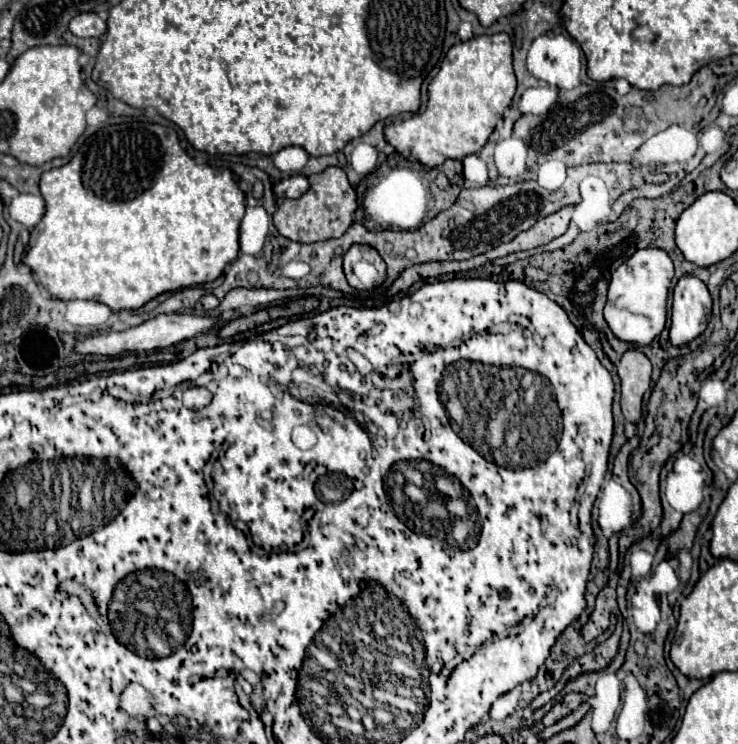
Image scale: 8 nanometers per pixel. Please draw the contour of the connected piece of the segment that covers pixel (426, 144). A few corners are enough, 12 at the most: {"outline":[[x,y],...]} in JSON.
{"outline":[[506,33],[450,47],[426,111],[386,125],[408,161],[478,153],[514,91]]}

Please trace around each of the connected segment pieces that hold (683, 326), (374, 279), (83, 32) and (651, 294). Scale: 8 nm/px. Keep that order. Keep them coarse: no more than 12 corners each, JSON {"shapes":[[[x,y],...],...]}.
{"shapes":[[[684,275],[674,287],[670,343],[688,345],[710,319],[712,295]],[[352,245],[344,273],[356,291],[386,281],[386,263],[370,245]],[[94,13],[70,21],[76,37],[100,37],[106,23]],[[638,249],[610,279],[604,319],[648,345],[666,325],[674,265]]]}

